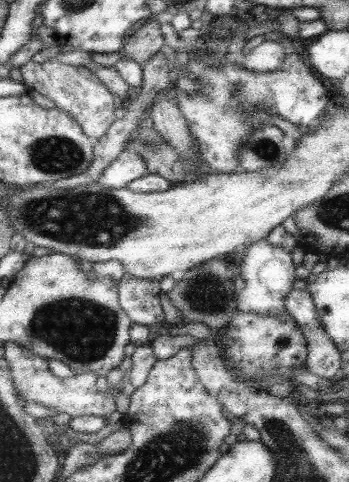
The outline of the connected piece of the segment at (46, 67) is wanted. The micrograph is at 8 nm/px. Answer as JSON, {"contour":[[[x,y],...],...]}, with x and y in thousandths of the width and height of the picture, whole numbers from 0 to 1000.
{"contour":[[[160,127],[77,129],[54,139],[60,172],[80,185],[123,197],[158,216],[169,228],[183,228],[229,261],[238,278],[264,293],[301,278],[307,263],[330,247],[324,230],[341,218],[312,187],[281,170],[266,149],[232,135],[198,137]]]}

